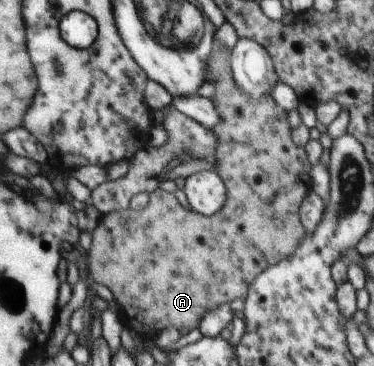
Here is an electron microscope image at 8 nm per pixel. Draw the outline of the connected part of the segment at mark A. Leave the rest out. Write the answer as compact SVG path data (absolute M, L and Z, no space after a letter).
M214 41L212 47L212 55L208 62L206 77L209 77L208 81L215 82L217 86L212 99L218 109L220 123L213 130L213 133L219 140L220 145L218 146L216 157L211 161L227 188L227 199L224 207L215 215L204 216L193 210L183 208L175 198L174 193L157 188L150 193L149 203L144 209L140 211L132 210L131 208L127 208L126 210L113 210L111 213L102 216L101 223L93 230L92 244L87 251L89 277L92 278L92 283L94 285L102 283L112 291L118 307L118 320L121 321L124 328L135 330L143 339L156 338L158 333L162 329L169 327L169 325L173 325L178 330L185 329L185 333L187 333L187 331L199 327L200 321L207 312L214 310L221 304L229 304L231 301L237 301L237 299L244 300L252 281L269 266L275 265L282 259L289 257L298 248L300 241L307 232L301 223L299 208L302 200L310 196L309 181L310 169L312 167L307 160L307 153L304 148L300 148L293 143L292 130L287 121L286 111L272 98L271 94L265 94L259 101L255 101L253 98L246 96L237 87L237 84L234 83L234 77L231 75L232 71L230 63L228 62L230 55L223 53L216 45L216 41Z

